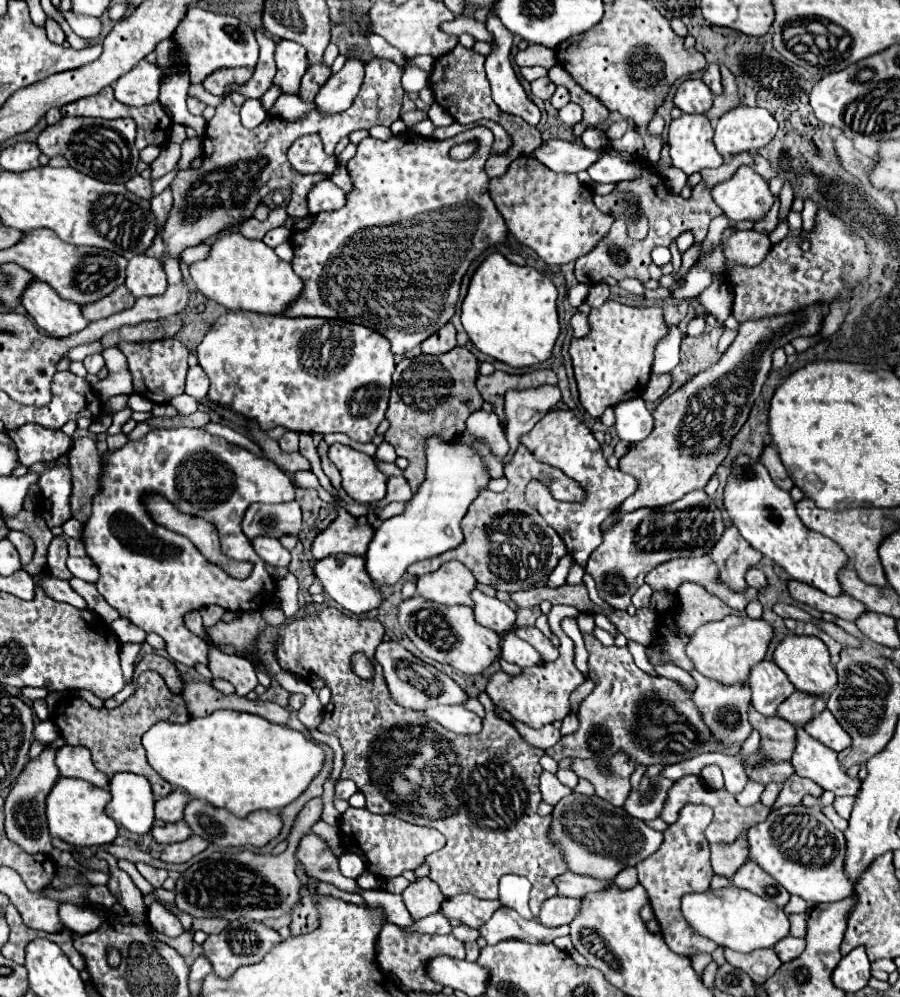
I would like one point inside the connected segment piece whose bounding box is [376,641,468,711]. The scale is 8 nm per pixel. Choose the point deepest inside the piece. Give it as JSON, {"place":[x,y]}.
{"place":[412,683]}

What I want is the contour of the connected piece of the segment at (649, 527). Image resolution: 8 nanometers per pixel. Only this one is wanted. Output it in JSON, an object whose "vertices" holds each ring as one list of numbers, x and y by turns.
{"vertices":[[704,491,694,497,680,499,670,507,660,509,636,509,624,513,610,529,602,533,602,545,596,547,588,559,586,571,594,577,598,595,614,609,628,609,630,597,644,583,644,577,656,565,676,557,700,557,706,555,712,545,724,533,724,519,720,509,714,505]]}

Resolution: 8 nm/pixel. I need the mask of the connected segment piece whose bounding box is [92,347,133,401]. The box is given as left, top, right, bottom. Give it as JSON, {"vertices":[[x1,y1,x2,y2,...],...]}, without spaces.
{"vertices":[[110,347,102,351,108,367,108,376,96,383,92,389,98,393,102,401,118,393,133,393,132,377,128,369,127,358,118,347]]}

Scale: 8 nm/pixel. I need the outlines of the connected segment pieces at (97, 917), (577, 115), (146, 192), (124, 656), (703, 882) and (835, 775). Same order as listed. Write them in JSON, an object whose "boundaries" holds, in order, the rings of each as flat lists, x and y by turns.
{"boundaries":[[[64,903,60,905,58,913,61,922,80,935,96,930,104,921,104,913,96,907,80,909,78,905]],[[566,103,560,111,558,111,558,117,562,123,566,125,576,125,580,119,582,119,582,107,578,103]],[[134,175,130,181,126,181,126,187,128,187,128,191,132,191,138,197,152,199,152,181,148,181,140,175]],[[122,644,120,647,120,664,127,685,132,680,134,665,141,649,140,644]],[[684,805,680,811,680,817,676,823,668,825,664,831,664,841,656,853,642,859,638,869,638,883,646,889,650,905,654,909,654,915,662,927,662,935,666,939,666,945,684,957,694,957,696,953,712,953,718,945,708,941,708,937,702,937,698,933,692,933,688,929,688,923,684,921,680,913,680,897,684,893,698,893,708,891,710,881,714,877,714,871,710,867,710,847,708,839,704,835,706,827,712,821,712,809,706,805]],[[796,727,796,749,792,755,794,771,800,777,808,777,822,789,830,789,836,795,856,795,860,781,850,779,836,759,836,753,820,741,812,739,804,727]]]}

